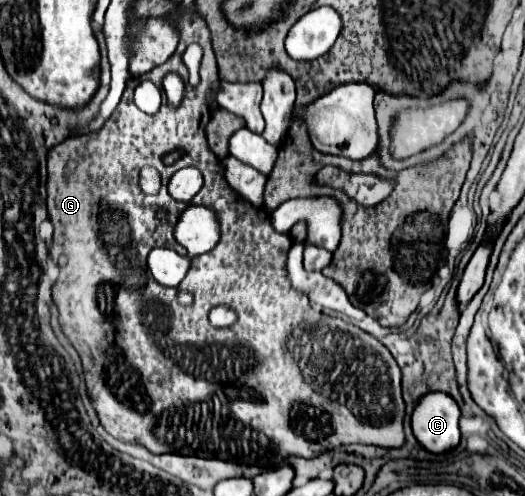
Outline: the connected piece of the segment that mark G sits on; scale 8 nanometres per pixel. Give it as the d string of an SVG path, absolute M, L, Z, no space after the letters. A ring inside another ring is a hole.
M186 19L180 23L180 31L180 43L174 55L164 65L128 81L128 89L124 91L120 105L102 129L64 141L48 153L48 215L54 225L54 253L60 253L60 275L52 287L52 299L58 307L60 329L82 359L88 397L102 427L116 439L144 443L144 447L152 453L192 453L196 457L256 465L264 471L282 467L282 459L288 459L290 455L310 459L316 457L316 453L338 445L364 443L378 447L402 447L406 443L402 373L384 343L352 323L348 331L342 331L342 337L326 337L326 349L336 349L336 359L340 359L340 355L350 355L344 353L346 349L356 351L352 367L356 373L364 373L364 405L356 405L356 409L320 393L302 375L296 357L288 351L290 337L294 329L304 323L302 313L306 311L306 297L296 293L284 277L284 261L292 241L286 233L276 233L270 227L268 213L264 215L262 207L254 207L228 185L222 173L222 163L210 151L204 131L210 121L206 91L210 87L216 91L218 85L210 29L200 19ZM190 43L200 43L204 47L200 65L202 81L198 87L188 85L188 69L182 63L182 53ZM170 71L176 71L186 81L186 97L182 105L178 109L170 109L166 97L162 95L162 107L158 113L142 113L132 99L134 87L138 81L148 79L162 89L162 77ZM174 151L180 151L182 155L172 165L166 165L164 157ZM142 167L154 167L162 175L162 187L156 195L142 193L138 183ZM182 167L196 167L204 175L202 191L198 191L198 195L188 203L174 201L168 195L168 181ZM188 205L210 207L216 213L220 241L212 251L192 257L188 273L178 285L194 293L194 305L184 309L176 303L176 289L164 287L152 277L146 257L154 247L170 247L176 253L186 255L186 249L174 237L174 225ZM218 305L226 305L236 311L238 319L234 325L210 325L208 315Z

